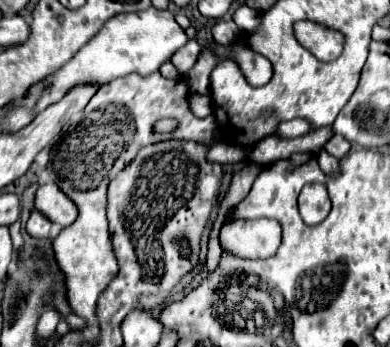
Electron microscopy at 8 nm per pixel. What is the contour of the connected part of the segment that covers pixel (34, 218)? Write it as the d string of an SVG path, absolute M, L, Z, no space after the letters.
M33 210L31 212L31 218L27 220L27 232L33 236L33 238L47 238L49 236L49 230L51 230L51 220L47 216L43 216L41 212Z

